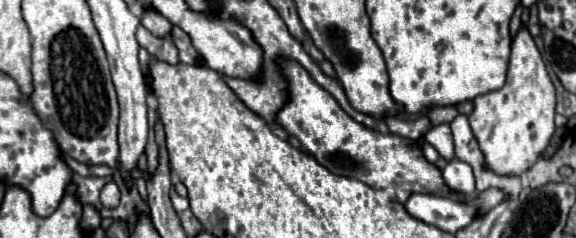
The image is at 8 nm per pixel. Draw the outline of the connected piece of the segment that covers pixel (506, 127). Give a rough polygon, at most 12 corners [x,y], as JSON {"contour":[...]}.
{"contour":[[526,26],[506,84],[474,98],[490,170],[522,174],[554,134],[556,92]]}

